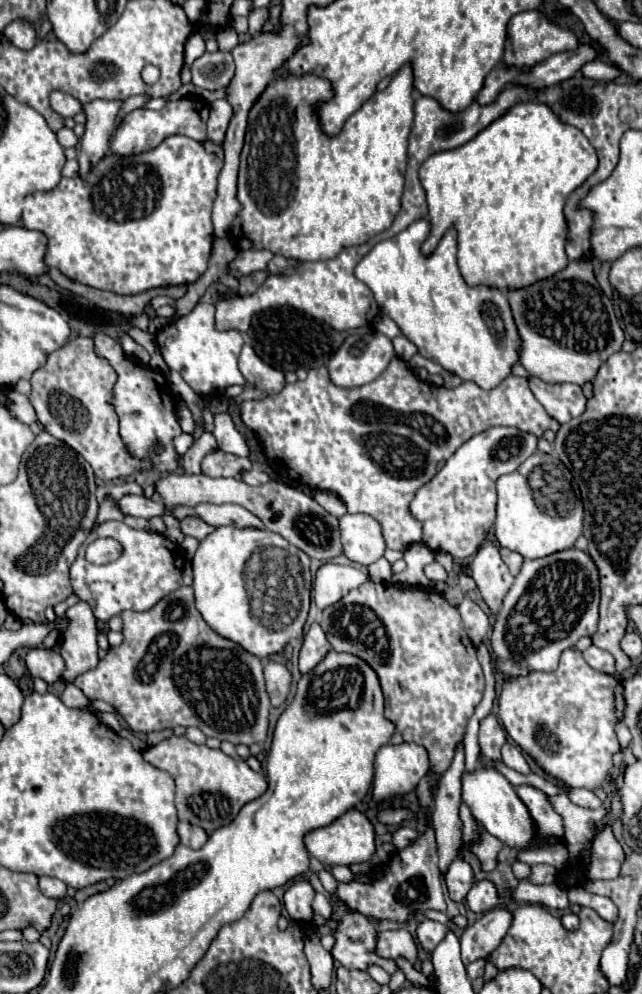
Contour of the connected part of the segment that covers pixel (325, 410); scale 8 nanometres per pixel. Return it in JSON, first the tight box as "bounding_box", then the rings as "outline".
{"bounding_box":[240,358,560,550],"outline":[[[392,358],[388,368],[374,382],[352,390],[332,386],[326,366],[312,368],[308,370],[306,380],[286,384],[280,394],[242,402],[240,418],[246,428],[262,440],[268,464],[282,478],[290,478],[312,490],[336,494],[348,506],[350,514],[374,516],[382,526],[386,546],[392,550],[404,550],[404,546],[422,540],[422,526],[410,516],[408,502],[468,438],[494,426],[518,428],[536,438],[542,438],[546,430],[556,432],[560,428],[560,424],[534,398],[526,378],[510,374],[492,390],[480,390],[474,382],[462,382],[454,390],[446,390],[420,382],[400,358]]]}

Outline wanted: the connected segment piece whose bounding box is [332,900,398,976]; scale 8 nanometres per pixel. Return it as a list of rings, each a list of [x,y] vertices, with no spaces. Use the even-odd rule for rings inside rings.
[[[338,900],[338,912],[332,914],[340,922],[340,928],[336,932],[336,946],[332,950],[332,956],[346,968],[366,970],[370,964],[380,964],[390,976],[398,970],[394,960],[382,960],[374,954],[376,944],[376,920],[364,918],[362,914],[356,914],[344,906],[344,902]]]

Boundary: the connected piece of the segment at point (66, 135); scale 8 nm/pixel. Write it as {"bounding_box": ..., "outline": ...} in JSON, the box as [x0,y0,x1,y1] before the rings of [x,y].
{"bounding_box":[56,128,78,148],"outline":[[[70,128],[58,130],[56,136],[58,136],[60,146],[64,146],[64,148],[70,148],[70,146],[76,146],[76,144],[78,144],[78,138],[76,138],[76,134],[74,134]]]}

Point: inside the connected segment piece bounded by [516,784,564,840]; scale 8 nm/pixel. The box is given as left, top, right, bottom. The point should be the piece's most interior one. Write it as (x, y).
(548, 822)

